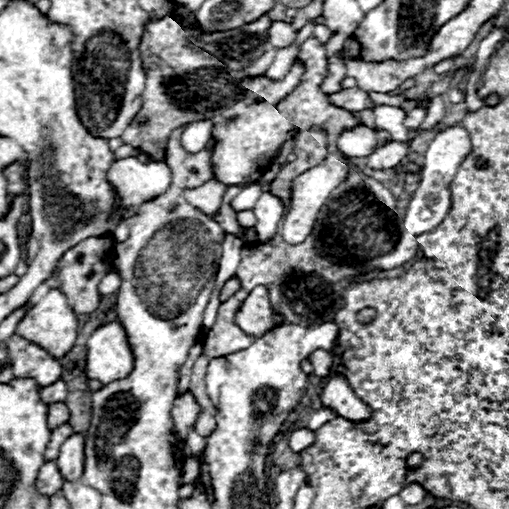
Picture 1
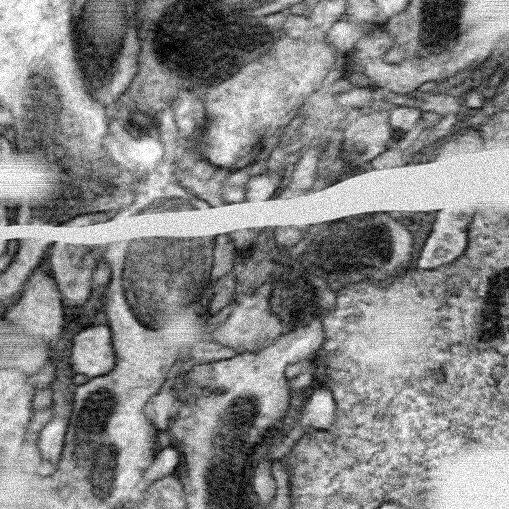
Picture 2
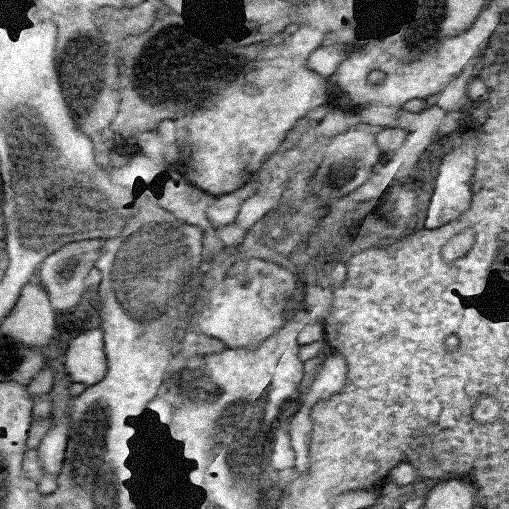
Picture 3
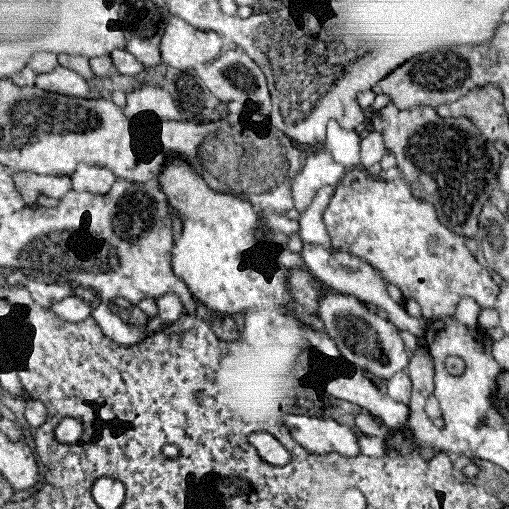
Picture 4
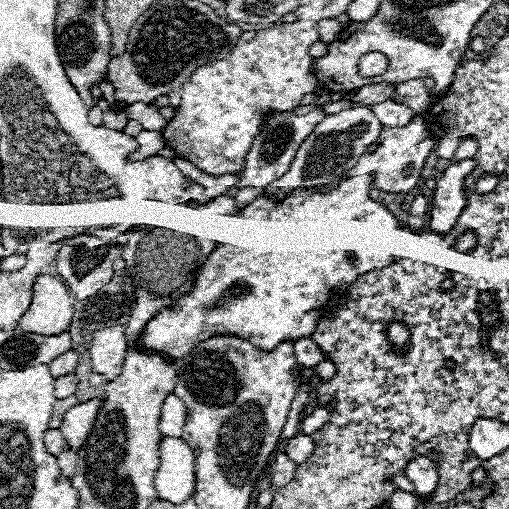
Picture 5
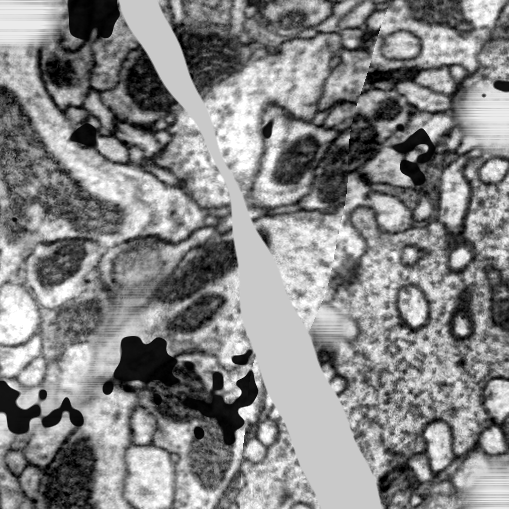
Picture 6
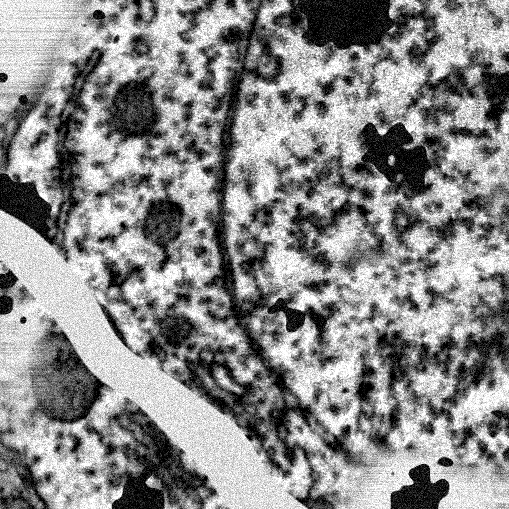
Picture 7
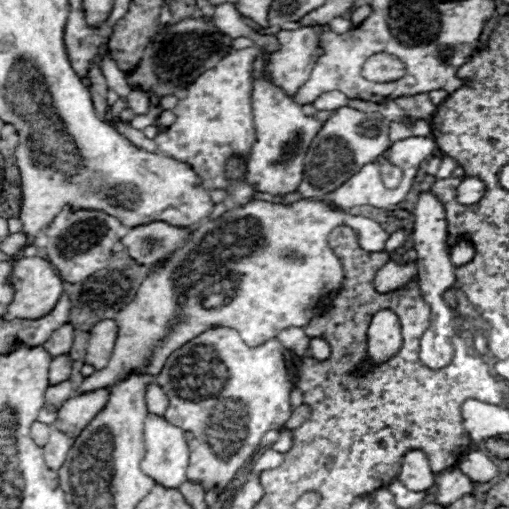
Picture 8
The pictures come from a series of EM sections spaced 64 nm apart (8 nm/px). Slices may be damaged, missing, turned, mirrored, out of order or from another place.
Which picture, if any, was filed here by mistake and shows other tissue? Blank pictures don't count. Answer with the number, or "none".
7

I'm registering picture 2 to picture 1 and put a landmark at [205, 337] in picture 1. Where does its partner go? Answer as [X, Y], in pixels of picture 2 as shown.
[193, 347]

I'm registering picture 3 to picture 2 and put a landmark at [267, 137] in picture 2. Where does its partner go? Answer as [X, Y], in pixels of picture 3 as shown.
[254, 161]

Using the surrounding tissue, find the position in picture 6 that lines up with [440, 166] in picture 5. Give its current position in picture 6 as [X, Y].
[447, 156]

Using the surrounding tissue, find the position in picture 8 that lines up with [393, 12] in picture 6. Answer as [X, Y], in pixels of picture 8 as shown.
[375, 34]

